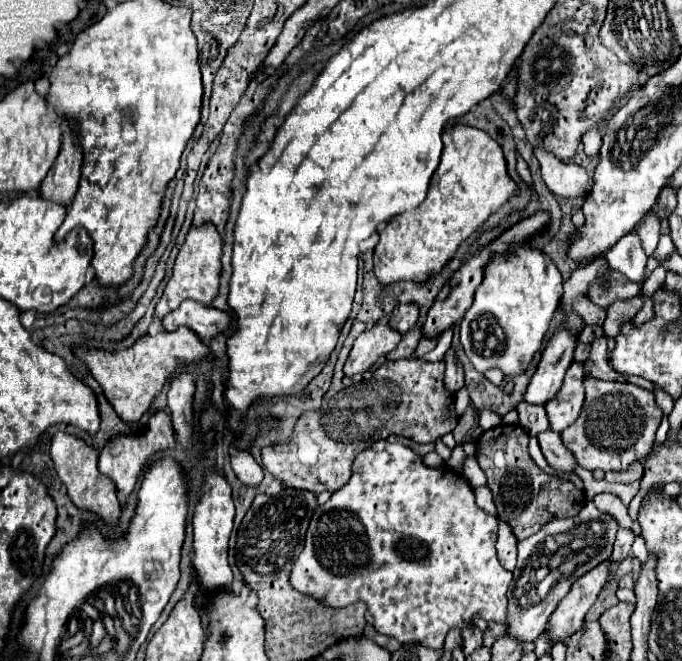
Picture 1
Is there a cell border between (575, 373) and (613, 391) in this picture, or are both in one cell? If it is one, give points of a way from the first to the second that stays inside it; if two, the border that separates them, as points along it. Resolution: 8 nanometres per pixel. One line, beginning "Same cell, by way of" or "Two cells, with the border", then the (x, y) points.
Two cells, with the border (560, 433), (563, 432), (565, 428), (572, 426), (577, 421), (577, 418), (580, 416), (585, 401), (584, 379), (586, 377)

